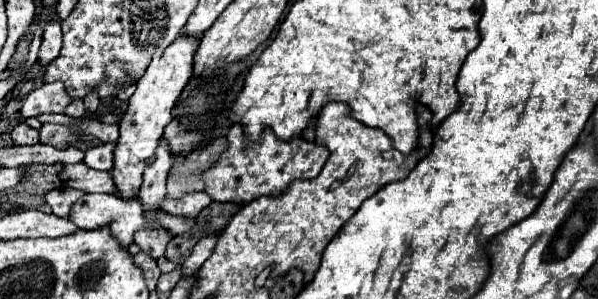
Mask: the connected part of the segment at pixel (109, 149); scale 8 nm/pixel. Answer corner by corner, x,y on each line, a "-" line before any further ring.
104,143
98,147
92,147
86,151
84,163
92,169
100,171
112,171
114,169
114,143

